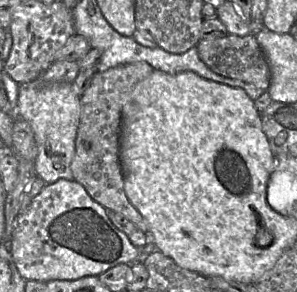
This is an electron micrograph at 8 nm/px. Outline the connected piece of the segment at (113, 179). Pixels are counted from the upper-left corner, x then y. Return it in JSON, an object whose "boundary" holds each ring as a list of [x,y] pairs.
{"boundary":[[[139,61],[113,67],[105,72],[95,73],[90,86],[81,96],[81,114],[76,136],[76,151],[71,163],[74,179],[85,188],[92,199],[102,205],[105,209],[111,209],[122,214],[144,233],[147,233],[148,225],[140,212],[129,201],[124,190],[124,177],[120,162],[120,134],[124,105],[129,100],[137,83],[145,79],[152,71],[153,68],[148,63]]]}

